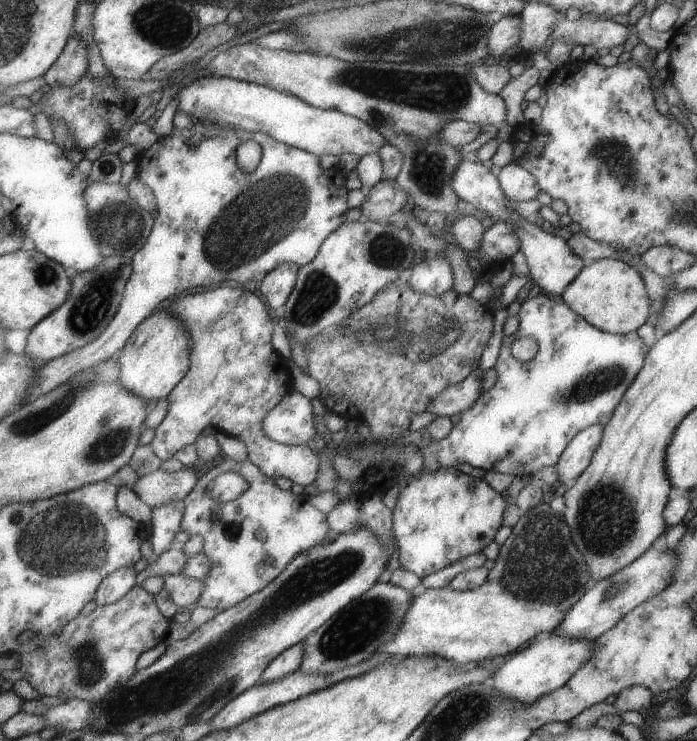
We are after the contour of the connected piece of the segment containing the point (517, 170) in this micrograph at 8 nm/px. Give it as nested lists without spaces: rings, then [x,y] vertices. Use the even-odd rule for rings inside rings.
[[[514,161],[499,169],[496,175],[502,192],[512,202],[522,202],[523,200],[528,202],[528,200],[536,199],[540,194],[538,180],[525,168],[522,168],[522,165]]]

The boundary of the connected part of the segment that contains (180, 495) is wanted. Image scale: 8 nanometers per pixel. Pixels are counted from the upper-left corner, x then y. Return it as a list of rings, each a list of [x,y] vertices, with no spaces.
[[[200,465],[196,467],[184,467],[184,470],[168,472],[162,468],[148,475],[138,478],[138,482],[132,486],[134,494],[151,509],[158,508],[168,502],[184,500],[200,477]]]

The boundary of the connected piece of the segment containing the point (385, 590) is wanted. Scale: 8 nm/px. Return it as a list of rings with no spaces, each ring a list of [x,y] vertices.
[[[377,582],[374,586],[346,604],[342,611],[326,620],[320,628],[311,632],[304,639],[304,658],[299,670],[314,672],[314,674],[330,674],[346,667],[366,661],[382,644],[394,640],[410,604],[412,604],[411,591],[394,586],[389,582]]]

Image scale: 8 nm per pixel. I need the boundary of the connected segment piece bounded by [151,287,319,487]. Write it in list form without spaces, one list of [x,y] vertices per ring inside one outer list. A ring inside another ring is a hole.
[[[219,287],[194,295],[188,294],[175,301],[171,300],[165,308],[169,309],[188,330],[192,352],[190,352],[190,370],[167,396],[168,414],[155,428],[155,437],[151,443],[156,456],[162,461],[174,459],[178,450],[192,445],[203,430],[211,426],[240,438],[248,447],[247,459],[272,480],[288,478],[293,484],[304,487],[317,481],[318,456],[308,445],[287,445],[270,440],[262,428],[262,420],[268,416],[268,412],[282,402],[283,396],[295,389],[288,360],[283,358],[271,342],[274,322],[266,310],[268,306],[263,298],[261,296],[258,298],[256,294],[246,290]]]

